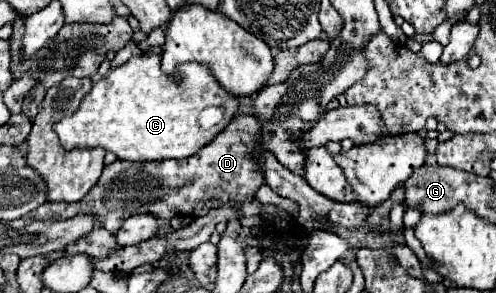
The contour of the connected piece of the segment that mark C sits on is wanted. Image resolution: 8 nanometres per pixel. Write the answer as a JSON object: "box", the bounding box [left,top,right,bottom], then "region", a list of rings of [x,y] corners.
{"box":[53,54,239,160],"region":[[[141,54],[139,58],[131,58],[127,64],[109,68],[107,76],[93,84],[89,94],[81,100],[79,108],[59,120],[53,128],[61,140],[63,150],[75,148],[105,148],[107,152],[117,154],[119,160],[165,160],[165,158],[189,158],[199,148],[209,144],[219,132],[227,128],[231,118],[237,112],[239,100],[225,92],[219,82],[207,72],[201,64],[183,64],[183,78],[175,82],[161,70],[159,54]]]}

